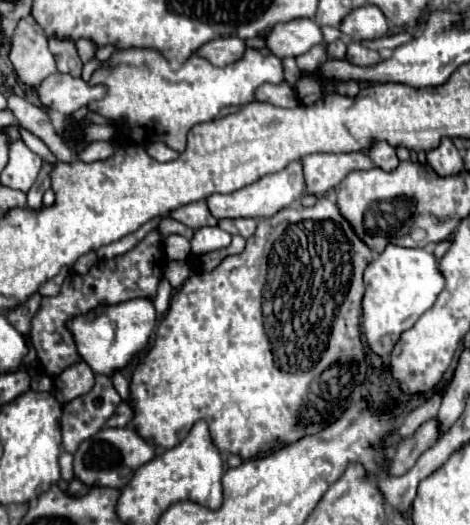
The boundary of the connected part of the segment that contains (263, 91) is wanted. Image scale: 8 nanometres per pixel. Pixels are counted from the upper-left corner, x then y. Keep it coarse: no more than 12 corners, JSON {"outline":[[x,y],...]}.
{"outline":[[261,85],[255,99],[279,107],[299,105],[293,87],[279,85]]}

